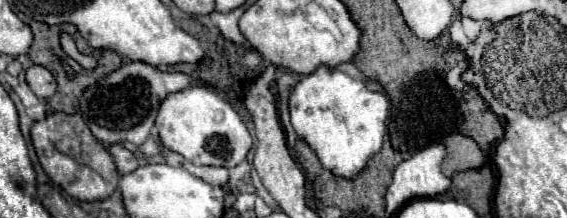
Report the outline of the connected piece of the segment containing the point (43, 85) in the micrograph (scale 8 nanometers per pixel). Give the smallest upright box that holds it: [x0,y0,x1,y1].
[26,65,56,99]

